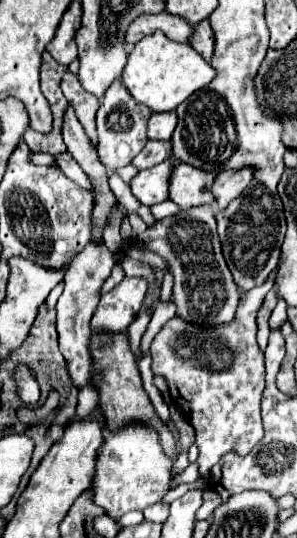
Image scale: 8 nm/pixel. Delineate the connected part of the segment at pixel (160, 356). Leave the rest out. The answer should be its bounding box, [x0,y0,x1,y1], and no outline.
[151,272,275,478]

